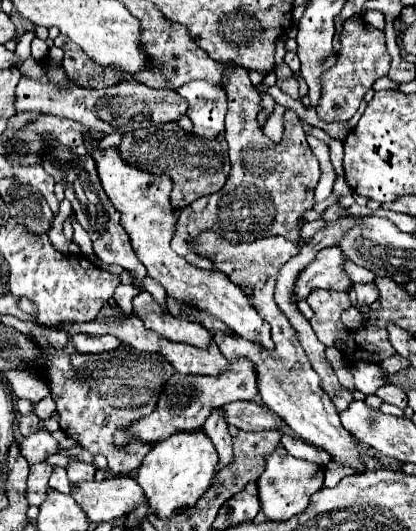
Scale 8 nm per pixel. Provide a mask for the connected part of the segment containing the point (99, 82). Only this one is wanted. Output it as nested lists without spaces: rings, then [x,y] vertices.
[[[57,37],[55,45],[65,51],[63,67],[67,77],[77,81],[81,87],[103,89],[115,85],[121,77],[127,77],[127,73],[115,73],[115,69],[99,69],[99,65],[87,61],[87,55],[75,43],[69,43],[67,37]]]

